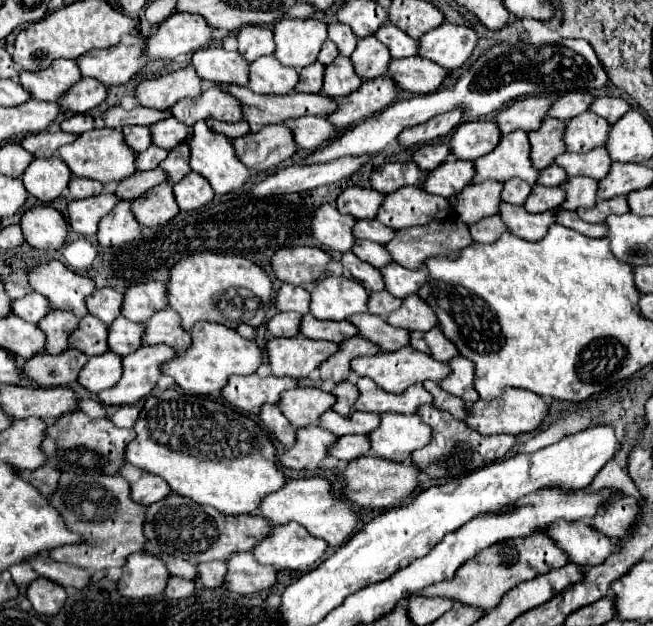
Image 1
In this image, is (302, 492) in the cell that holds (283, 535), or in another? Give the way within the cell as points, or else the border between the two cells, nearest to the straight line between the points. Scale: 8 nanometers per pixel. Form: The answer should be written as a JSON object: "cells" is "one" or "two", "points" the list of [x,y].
{"cells":"two","points":[[273,525],[284,525],[290,522],[301,524],[312,536],[323,538],[329,546]]}

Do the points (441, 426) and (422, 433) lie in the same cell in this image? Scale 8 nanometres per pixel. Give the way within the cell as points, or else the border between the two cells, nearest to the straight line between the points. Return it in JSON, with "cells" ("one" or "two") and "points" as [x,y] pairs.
{"cells":"two","points":[[411,461],[413,453],[431,444],[432,439],[432,427],[426,424],[417,414]]}

